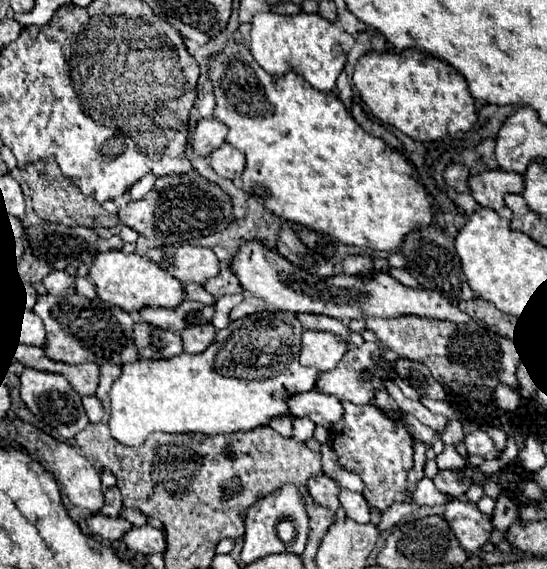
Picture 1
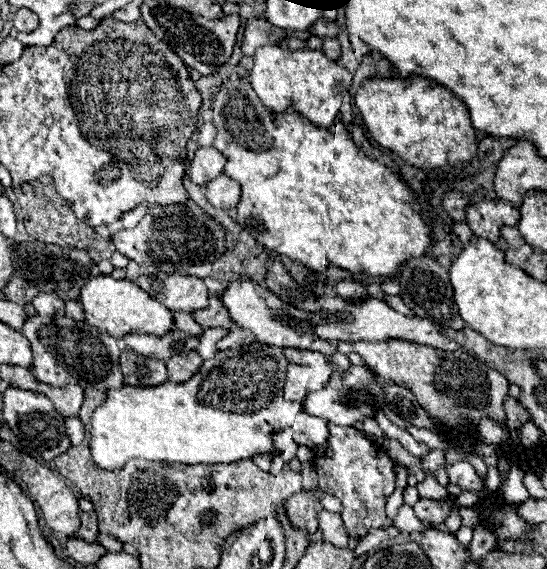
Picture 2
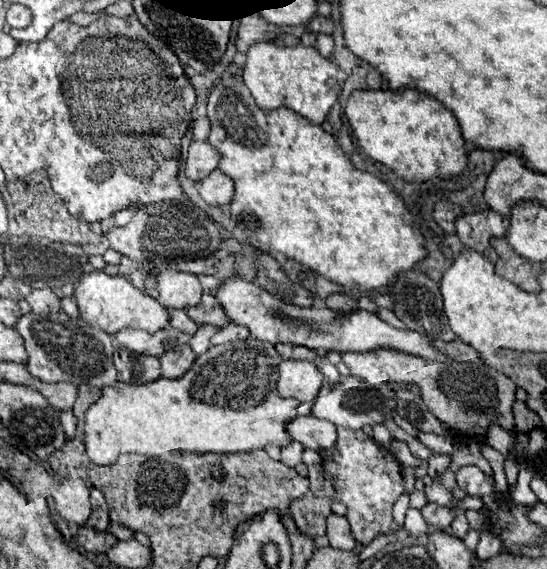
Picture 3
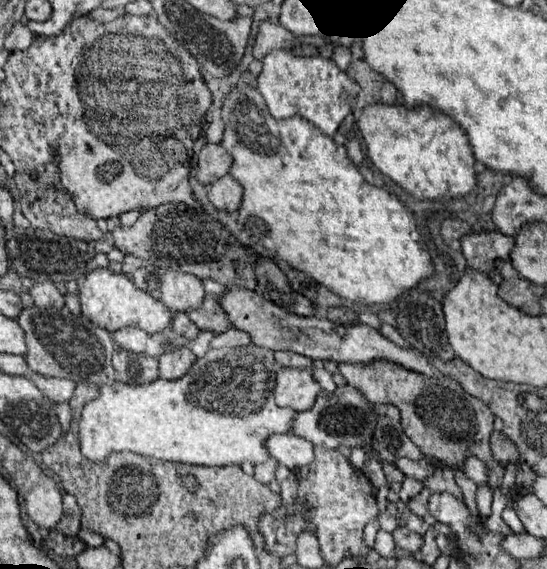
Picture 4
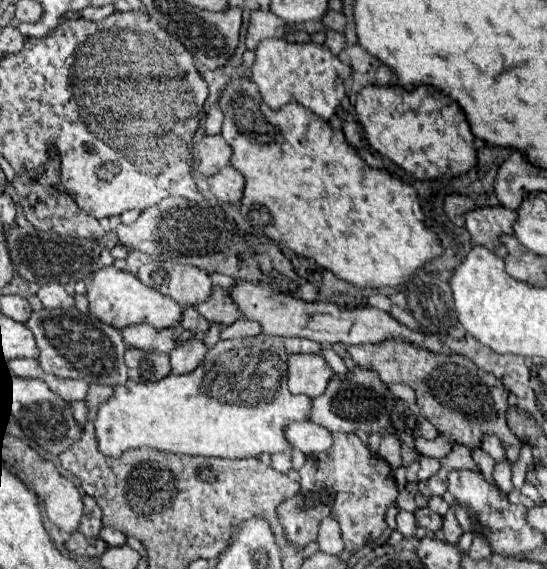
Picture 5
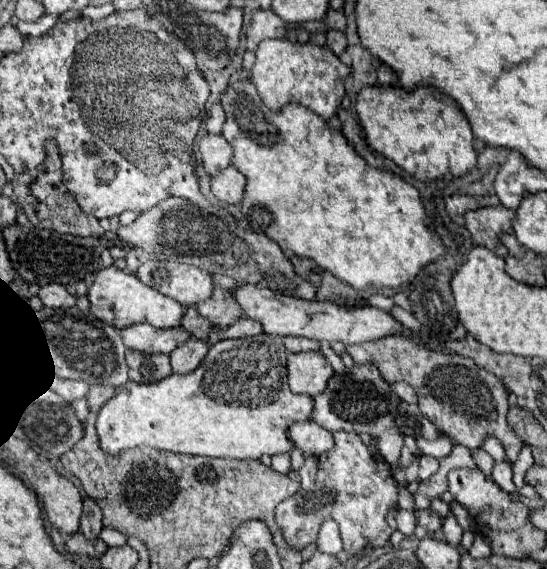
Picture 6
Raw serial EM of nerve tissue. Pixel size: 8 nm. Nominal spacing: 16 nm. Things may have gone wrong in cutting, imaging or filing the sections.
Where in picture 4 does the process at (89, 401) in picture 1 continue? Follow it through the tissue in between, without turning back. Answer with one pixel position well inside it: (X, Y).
(64, 412)

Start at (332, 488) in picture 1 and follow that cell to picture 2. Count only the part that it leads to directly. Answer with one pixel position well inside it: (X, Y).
(304, 514)

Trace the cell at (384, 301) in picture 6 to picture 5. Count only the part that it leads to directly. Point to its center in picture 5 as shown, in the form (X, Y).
(383, 303)

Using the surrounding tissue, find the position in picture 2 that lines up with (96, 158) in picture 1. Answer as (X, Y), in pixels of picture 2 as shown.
(91, 182)

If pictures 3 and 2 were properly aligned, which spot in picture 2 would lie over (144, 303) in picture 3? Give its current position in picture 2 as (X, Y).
(151, 307)

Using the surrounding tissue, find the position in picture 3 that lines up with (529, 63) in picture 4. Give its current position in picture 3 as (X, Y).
(512, 40)

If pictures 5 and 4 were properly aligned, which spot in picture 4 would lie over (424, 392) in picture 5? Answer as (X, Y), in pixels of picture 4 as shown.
(411, 412)

